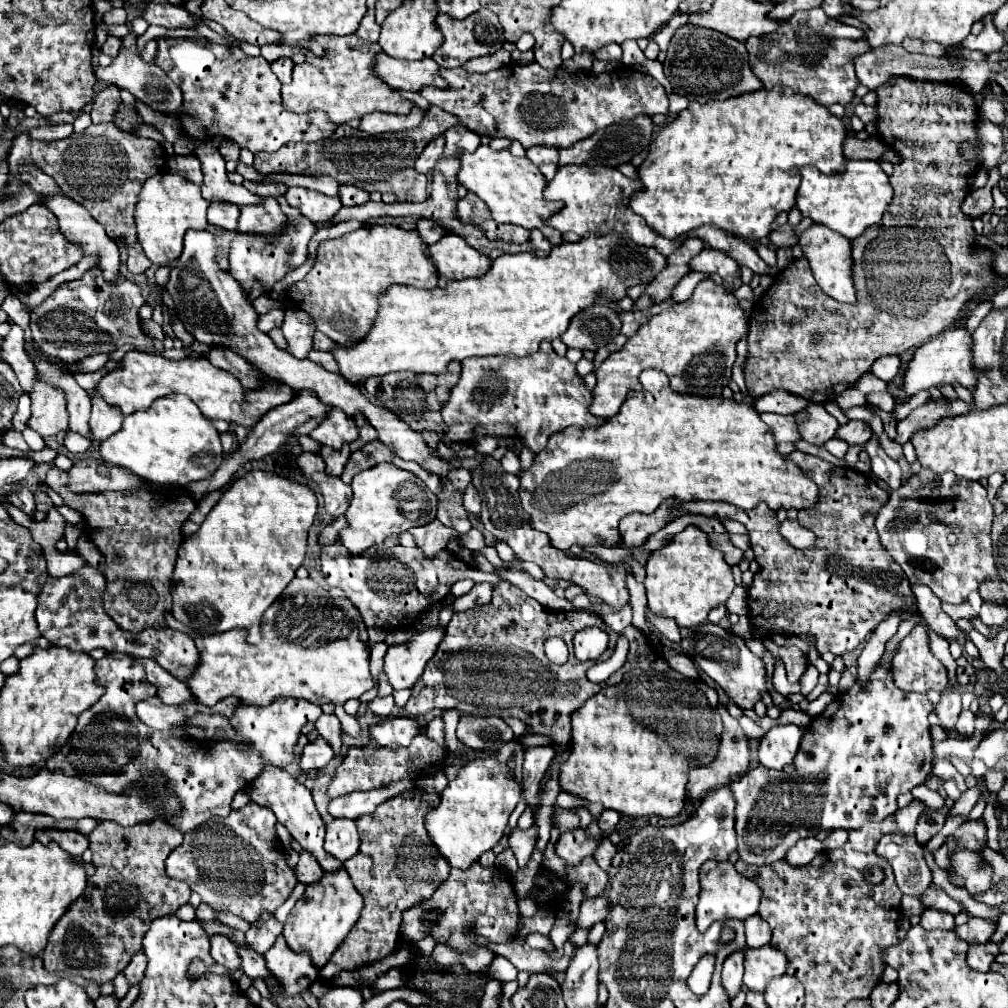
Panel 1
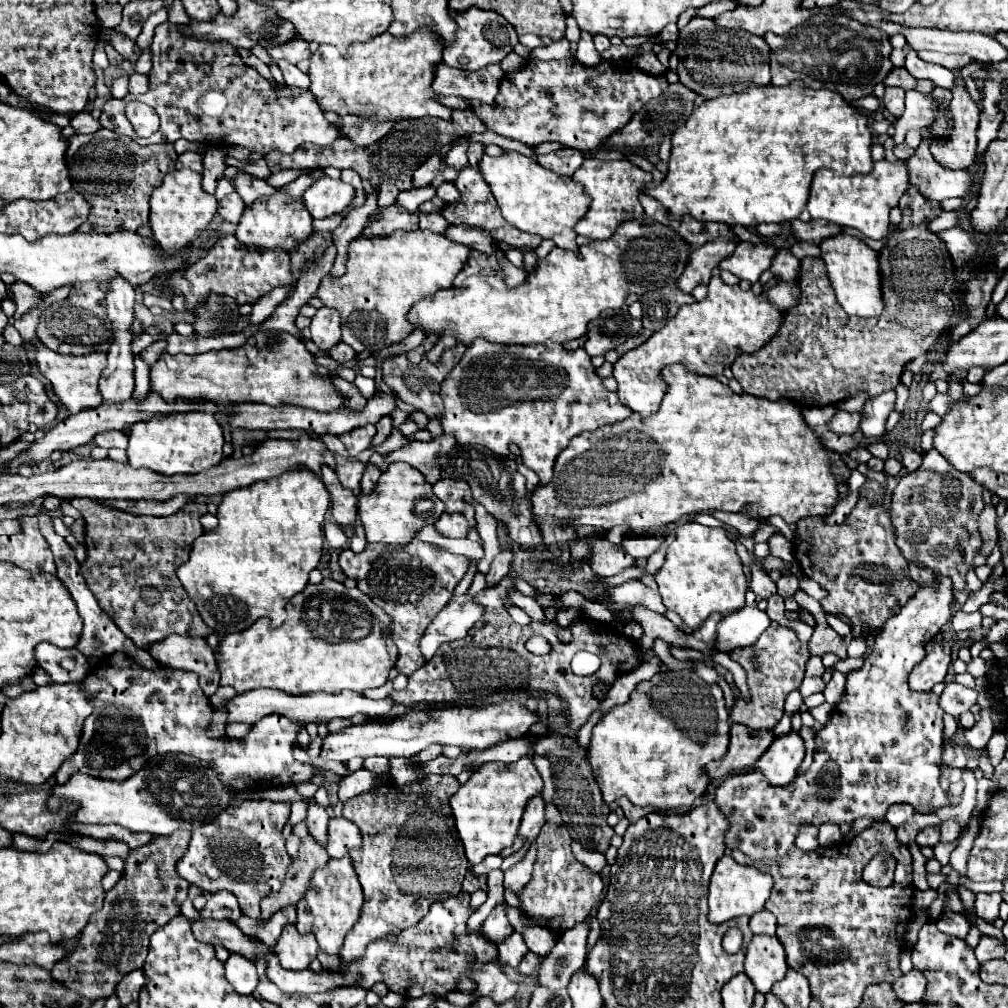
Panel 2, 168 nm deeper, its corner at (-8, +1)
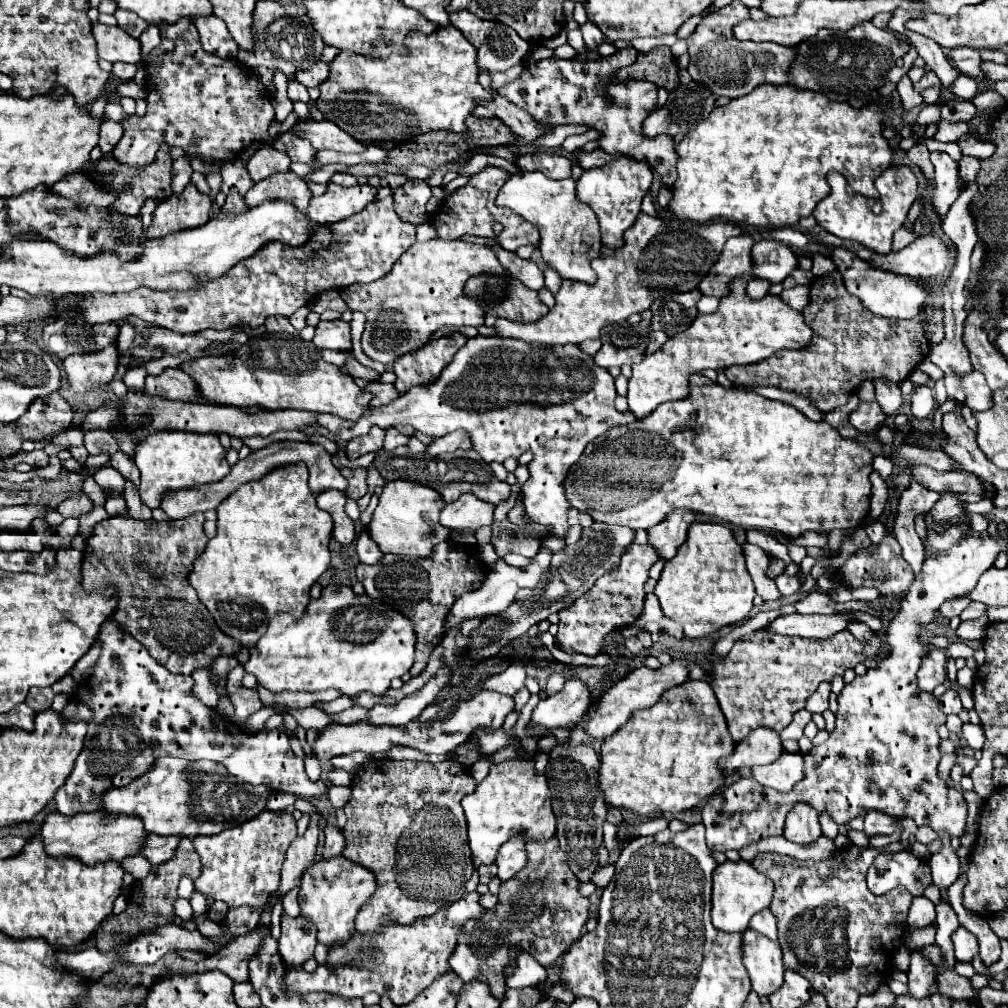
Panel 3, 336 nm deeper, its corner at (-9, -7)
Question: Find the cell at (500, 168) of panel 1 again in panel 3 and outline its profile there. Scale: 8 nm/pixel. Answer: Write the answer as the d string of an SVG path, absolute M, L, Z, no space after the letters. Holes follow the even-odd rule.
M522 172L522 176L512 174L500 188L496 204L514 210L540 230L542 258L560 274L562 280L586 284L596 282L596 274L590 268L590 262L592 258L602 256L600 230L594 210L576 198L576 182L572 178L550 180L542 172Z

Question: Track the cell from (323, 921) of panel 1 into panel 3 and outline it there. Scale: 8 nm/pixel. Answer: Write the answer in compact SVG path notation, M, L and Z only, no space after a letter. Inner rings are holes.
M342 856L338 858L322 858L318 864L310 866L300 880L300 910L302 916L310 918L318 926L318 942L324 946L342 944L350 938L354 930L354 918L360 906L374 894L376 878L368 868L350 862Z

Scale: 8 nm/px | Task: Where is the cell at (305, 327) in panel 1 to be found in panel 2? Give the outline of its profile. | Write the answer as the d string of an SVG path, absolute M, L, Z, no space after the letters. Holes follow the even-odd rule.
M319 308L317 314L311 318L311 338L319 350L329 350L337 342L341 342L341 328L339 328L339 314L333 308Z

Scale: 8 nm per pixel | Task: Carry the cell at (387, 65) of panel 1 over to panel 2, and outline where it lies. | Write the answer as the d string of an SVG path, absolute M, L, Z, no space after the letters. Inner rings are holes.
M439 62L435 66L435 78L431 88L437 94L455 94L467 100L479 102L493 102L497 94L497 82L501 82L503 70L499 66L485 66L477 72L465 72Z

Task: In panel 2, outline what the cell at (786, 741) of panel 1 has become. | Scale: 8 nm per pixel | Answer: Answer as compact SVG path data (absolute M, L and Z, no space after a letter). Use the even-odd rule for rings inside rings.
M791 730L785 736L775 736L773 744L757 760L755 768L759 768L773 786L783 786L795 778L803 756L805 742L795 730Z

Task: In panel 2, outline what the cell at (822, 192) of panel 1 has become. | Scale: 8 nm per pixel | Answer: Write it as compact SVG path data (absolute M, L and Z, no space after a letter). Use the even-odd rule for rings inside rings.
M887 160L875 162L869 174L857 176L841 176L829 168L821 168L815 172L807 210L811 218L823 218L839 226L851 226L861 230L867 238L883 240L889 234L889 212L897 206L903 192L909 188L909 176L903 162L889 164Z

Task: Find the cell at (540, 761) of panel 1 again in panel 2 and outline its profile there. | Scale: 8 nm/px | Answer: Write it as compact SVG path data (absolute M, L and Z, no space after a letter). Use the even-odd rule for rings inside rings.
M537 794L525 806L523 820L521 820L521 826L519 826L519 836L525 842L533 842L543 824L545 824L545 802L543 802L543 796Z

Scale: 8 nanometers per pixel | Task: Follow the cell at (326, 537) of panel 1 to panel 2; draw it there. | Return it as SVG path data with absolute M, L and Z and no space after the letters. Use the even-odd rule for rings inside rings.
M357 524L357 526L355 526L355 530L353 530L353 536L351 536L349 546L351 546L351 550L353 550L353 552L361 552L361 550L365 550L365 544L367 544L367 540L365 540L363 526L361 526L361 524Z

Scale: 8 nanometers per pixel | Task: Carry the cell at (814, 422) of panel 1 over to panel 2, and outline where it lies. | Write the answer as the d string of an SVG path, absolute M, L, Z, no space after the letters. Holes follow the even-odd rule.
M839 410L829 422L827 422L827 426L829 426L829 430L831 432L835 432L835 434L853 434L857 428L859 428L859 420L861 420L861 414L857 414L857 412L843 412L843 410Z

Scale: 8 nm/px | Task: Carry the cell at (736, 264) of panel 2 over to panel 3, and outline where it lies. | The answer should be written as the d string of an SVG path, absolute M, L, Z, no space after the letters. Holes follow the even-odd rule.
M774 240L756 242L752 258L754 258L754 274L772 284L782 282L786 276L790 276L794 268L798 268L796 252L790 246Z

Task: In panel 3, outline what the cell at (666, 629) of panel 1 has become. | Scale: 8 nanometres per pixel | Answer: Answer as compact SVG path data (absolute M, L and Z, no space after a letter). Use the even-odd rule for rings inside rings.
M650 544L630 546L616 570L598 578L596 584L586 594L582 594L570 608L558 612L560 624L558 634L554 636L556 646L566 654L584 654L588 658L602 654L606 634L618 628L632 626L640 618L644 610L644 584L648 580L648 570L658 560L660 556Z

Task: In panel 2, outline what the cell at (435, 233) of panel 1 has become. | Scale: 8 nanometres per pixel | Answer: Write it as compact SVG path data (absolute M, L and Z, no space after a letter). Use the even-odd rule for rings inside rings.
M451 224L451 226L447 226L443 236L457 242L457 244L469 246L469 248L485 252L485 254L489 254L495 246L495 240L487 232L477 230L477 228L469 228L469 226L453 226Z

